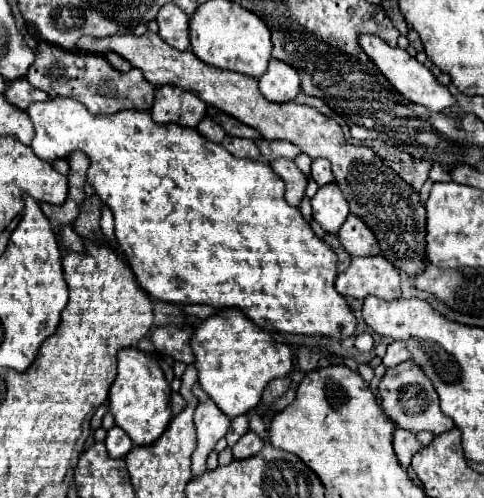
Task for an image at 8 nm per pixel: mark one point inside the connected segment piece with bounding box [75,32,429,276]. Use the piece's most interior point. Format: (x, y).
(375, 194)

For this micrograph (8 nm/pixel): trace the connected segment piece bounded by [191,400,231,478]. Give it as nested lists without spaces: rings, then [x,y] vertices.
[[[203,400],[195,408],[195,428],[197,428],[197,450],[193,452],[193,478],[199,478],[205,472],[207,454],[213,450],[215,442],[223,438],[229,430],[231,420],[221,414],[221,410],[211,402]]]

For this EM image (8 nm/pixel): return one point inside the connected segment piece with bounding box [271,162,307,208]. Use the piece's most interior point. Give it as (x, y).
(295, 183)

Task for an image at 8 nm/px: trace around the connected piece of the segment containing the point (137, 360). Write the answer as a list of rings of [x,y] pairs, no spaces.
[[[135,348],[119,352],[117,378],[109,390],[109,410],[115,416],[115,424],[127,432],[127,436],[137,446],[153,444],[169,426],[173,412],[169,406],[171,388],[159,368],[157,360],[151,354],[145,354]]]

